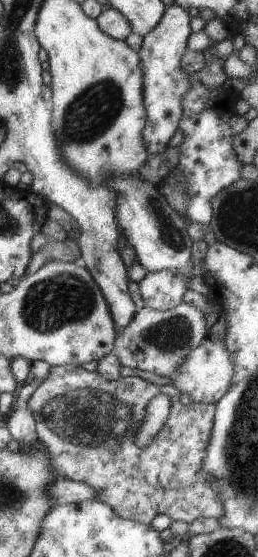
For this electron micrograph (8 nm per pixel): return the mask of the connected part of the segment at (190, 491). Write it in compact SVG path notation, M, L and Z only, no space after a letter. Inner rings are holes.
M58 365L49 368L46 379L32 392L25 406L32 410L37 439L50 454L52 472L62 479L92 486L96 492L95 500L110 506L120 518L149 525L158 514L168 516L172 522L185 523L191 523L200 516L216 519L222 514L216 492L198 473L200 460L204 458L204 448L210 438L214 403L192 401L183 406L179 402L178 390L174 390L170 384L141 376L119 377L108 381L96 371L86 372L81 367ZM156 394L164 394L168 398L168 416L148 446L136 447L134 436L144 420L144 408Z

